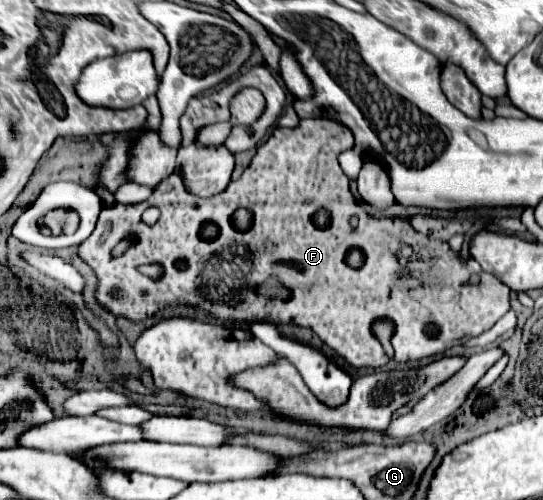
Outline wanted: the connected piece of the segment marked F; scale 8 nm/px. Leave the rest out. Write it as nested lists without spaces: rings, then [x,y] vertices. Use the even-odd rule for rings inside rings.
[[[317,116],[317,118],[303,118],[303,120],[301,120],[301,122],[299,122],[299,126],[297,126],[297,128],[279,128],[279,126],[277,126],[277,128],[275,128],[275,130],[273,130],[273,134],[271,134],[271,136],[269,136],[269,140],[267,140],[267,142],[265,142],[265,144],[263,144],[263,146],[259,146],[259,148],[257,148],[257,154],[255,154],[255,158],[253,158],[253,160],[251,160],[251,164],[249,164],[249,166],[247,166],[247,168],[245,168],[245,172],[243,172],[243,174],[241,174],[241,178],[239,178],[239,180],[231,180],[231,182],[229,182],[229,186],[227,186],[227,188],[225,188],[225,190],[223,190],[223,192],[219,192],[219,194],[217,194],[217,196],[211,196],[211,198],[195,198],[195,196],[193,196],[193,194],[189,194],[189,192],[187,192],[187,188],[185,188],[185,186],[183,186],[183,180],[181,180],[181,176],[179,176],[179,174],[177,174],[177,172],[173,172],[173,174],[171,174],[171,176],[167,176],[167,178],[165,178],[165,180],[163,180],[163,182],[159,182],[159,186],[155,186],[155,188],[153,188],[153,194],[151,194],[151,196],[149,196],[149,198],[147,198],[147,200],[145,200],[145,202],[139,202],[139,204],[133,204],[133,206],[123,206],[123,204],[115,204],[115,206],[113,206],[113,208],[103,208],[103,210],[101,210],[101,214],[99,214],[99,220],[97,220],[97,224],[95,224],[95,230],[93,230],[93,234],[91,234],[91,236],[89,236],[89,238],[87,238],[87,240],[85,240],[85,242],[81,242],[81,244],[79,244],[79,246],[77,246],[77,256],[79,256],[79,258],[81,258],[81,260],[83,260],[83,262],[87,262],[87,264],[89,264],[89,266],[91,266],[91,268],[93,268],[93,272],[95,272],[95,276],[97,276],[97,288],[95,288],[95,298],[97,298],[97,304],[99,304],[99,306],[101,306],[101,308],[105,308],[105,310],[107,310],[107,312],[113,312],[113,314],[115,314],[115,316],[117,316],[117,318],[129,318],[129,320],[131,320],[131,322],[141,322],[141,320],[147,320],[147,318],[151,318],[151,316],[153,316],[153,314],[157,314],[157,312],[159,312],[159,310],[163,310],[163,308],[167,308],[167,306],[183,306],[183,304],[185,304],[185,306],[195,306],[195,308],[199,308],[199,310],[205,310],[205,312],[207,312],[207,314],[209,314],[209,316],[211,316],[211,318],[213,318],[213,320],[217,320],[217,322],[225,322],[225,324],[227,324],[227,322],[247,322],[247,324],[251,324],[251,322],[273,322],[273,324],[297,324],[297,326],[307,326],[307,328],[311,328],[311,330],[313,330],[313,332],[315,332],[315,334],[317,334],[317,336],[319,336],[319,338],[321,338],[321,340],[323,340],[323,344],[327,344],[327,346],[329,346],[329,348],[331,348],[331,350],[333,350],[333,352],[337,352],[337,354],[339,354],[339,356],[343,356],[343,358],[345,358],[345,360],[347,360],[347,362],[349,362],[349,364],[351,364],[351,366],[355,366],[355,368],[381,368],[381,366],[385,366],[385,364],[387,364],[387,362],[389,362],[389,356],[387,356],[387,354],[385,354],[385,350],[383,350],[383,346],[381,346],[381,344],[379,344],[379,342],[375,342],[375,334],[373,334],[373,328],[371,328],[371,326],[373,326],[373,322],[377,322],[377,320],[383,320],[383,318],[387,318],[387,320],[391,320],[391,322],[393,322],[393,326],[395,326],[395,328],[393,328],[393,336],[391,336],[391,346],[393,346],[393,350],[395,350],[395,360],[397,360],[397,362],[413,362],[413,360],[421,360],[421,358],[427,358],[427,356],[433,356],[433,354],[439,354],[439,352],[443,352],[443,350],[447,350],[447,348],[451,348],[451,346],[453,346],[453,344],[455,344],[455,342],[459,342],[459,340],[463,340],[463,338],[473,338],[473,336],[479,336],[479,334],[481,334],[481,332],[485,332],[485,330],[489,330],[489,328],[491,328],[491,326],[493,326],[493,324],[495,324],[495,322],[497,322],[497,320],[499,320],[499,318],[501,318],[501,316],[503,316],[503,314],[505,314],[505,312],[507,312],[507,310],[509,310],[509,308],[511,308],[511,306],[509,306],[509,292],[511,292],[511,290],[509,290],[509,288],[507,288],[507,286],[505,286],[505,284],[503,284],[503,282],[499,282],[499,278],[495,278],[495,276],[493,276],[493,274],[489,274],[489,272],[485,272],[485,270],[483,270],[483,268],[481,268],[481,266],[479,266],[479,264],[477,264],[477,262],[475,262],[475,260],[473,260],[473,258],[469,258],[469,260],[461,260],[461,258],[459,258],[459,256],[457,256],[457,254],[453,254],[453,252],[451,252],[451,250],[449,250],[449,246],[447,246],[447,242],[443,242],[443,240],[429,240],[429,238],[427,238],[427,236],[423,236],[423,234],[417,234],[417,232],[415,232],[415,230],[413,230],[413,228],[411,228],[411,226],[409,226],[409,222],[407,222],[407,220],[401,220],[401,218],[385,218],[385,216],[383,216],[383,218],[379,218],[379,216],[369,216],[369,214],[365,214],[365,206],[363,206],[363,204],[361,204],[361,202],[355,202],[355,198],[353,198],[353,196],[351,196],[351,194],[349,194],[349,178],[347,178],[347,176],[345,176],[345,174],[343,174],[343,170],[341,170],[341,166],[339,166],[339,162],[337,162],[337,156],[339,156],[339,154],[341,154],[341,152],[345,152],[345,150],[347,150],[347,146],[345,146],[345,144],[351,144],[351,138],[353,138],[353,134],[351,134],[351,130],[347,130],[347,128],[345,128],[345,126],[343,126],[343,124],[341,124],[341,122],[337,122],[337,120],[331,120],[331,118],[325,118],[325,116]],[[149,206],[157,206],[157,208],[159,208],[159,210],[161,210],[161,216],[159,216],[159,220],[157,220],[157,222],[155,222],[155,224],[153,224],[153,226],[151,226],[151,228],[149,228],[149,226],[147,226],[147,224],[145,224],[145,222],[143,222],[143,220],[141,220],[141,214],[143,214],[143,210],[147,210],[147,208],[149,208]],[[237,208],[247,208],[247,210],[251,210],[251,212],[253,212],[253,222],[251,222],[251,228],[249,228],[249,230],[237,230],[237,228],[235,228],[235,226],[233,226],[233,222],[229,222],[229,220],[231,220],[231,216],[233,216],[233,212],[235,212],[235,210],[237,210]],[[317,210],[329,210],[329,212],[331,212],[331,214],[329,214],[329,224],[327,224],[327,226],[323,226],[323,228],[319,228],[319,224],[317,224],[317,222],[315,222],[315,214],[317,214]],[[205,224],[215,224],[215,226],[217,226],[217,228],[219,228],[219,234],[217,234],[217,238],[215,238],[215,240],[199,240],[199,232],[201,232],[201,228],[203,228],[203,226],[205,226]],[[127,236],[135,236],[135,242],[133,242],[133,244],[131,244],[131,246],[129,246],[129,248],[127,248],[127,250],[125,250],[125,252],[123,252],[123,256],[121,256],[121,258],[115,258],[115,256],[113,256],[113,254],[111,254],[111,250],[113,250],[113,248],[115,248],[115,244],[117,244],[117,242],[121,242],[121,240],[123,240],[123,238],[127,238]],[[179,262],[185,262],[185,268],[179,268],[179,266],[177,266],[177,264],[179,264]],[[141,264],[159,264],[159,266],[161,266],[161,268],[163,268],[163,274],[161,274],[161,276],[159,276],[159,278],[157,278],[157,280],[151,280],[151,278],[147,278],[147,276],[143,276],[143,274],[139,274],[139,270],[137,270],[137,266],[141,266]],[[269,276],[275,276],[275,278],[277,278],[277,280],[279,280],[279,282],[281,282],[281,284],[283,284],[283,286],[285,286],[285,288],[287,288],[287,290],[289,290],[289,292],[287,292],[287,296],[285,296],[285,292],[277,292],[277,294],[261,294],[261,292],[259,292],[259,286],[261,286],[261,284],[263,284],[263,282],[265,282],[265,280],[267,280],[267,278],[269,278]],[[435,290],[439,290],[439,292],[447,292],[447,294],[451,294],[451,298],[447,298],[447,302],[451,302],[451,322],[441,322],[441,324],[439,324],[439,338],[437,338],[437,336],[433,336],[433,338],[431,338],[431,336],[427,336],[427,334],[425,334],[425,326],[427,326],[427,324],[431,324],[431,308],[429,308],[429,304],[427,304],[427,302],[431,302],[431,294],[435,294]]]

